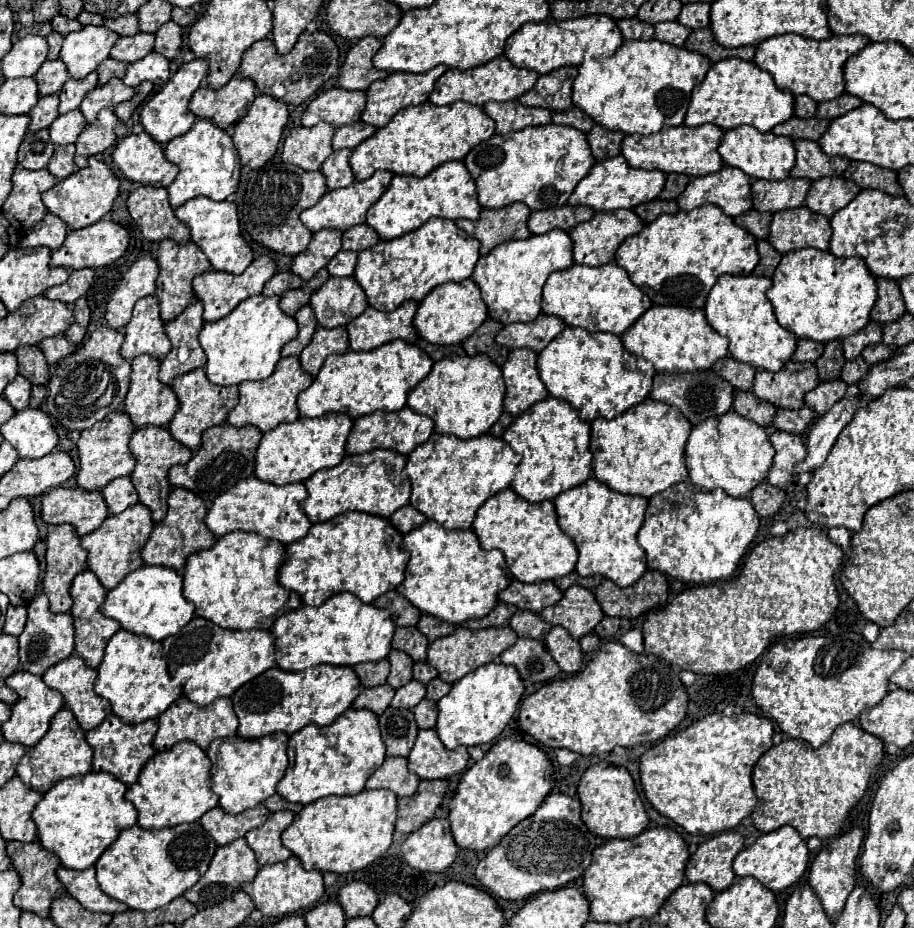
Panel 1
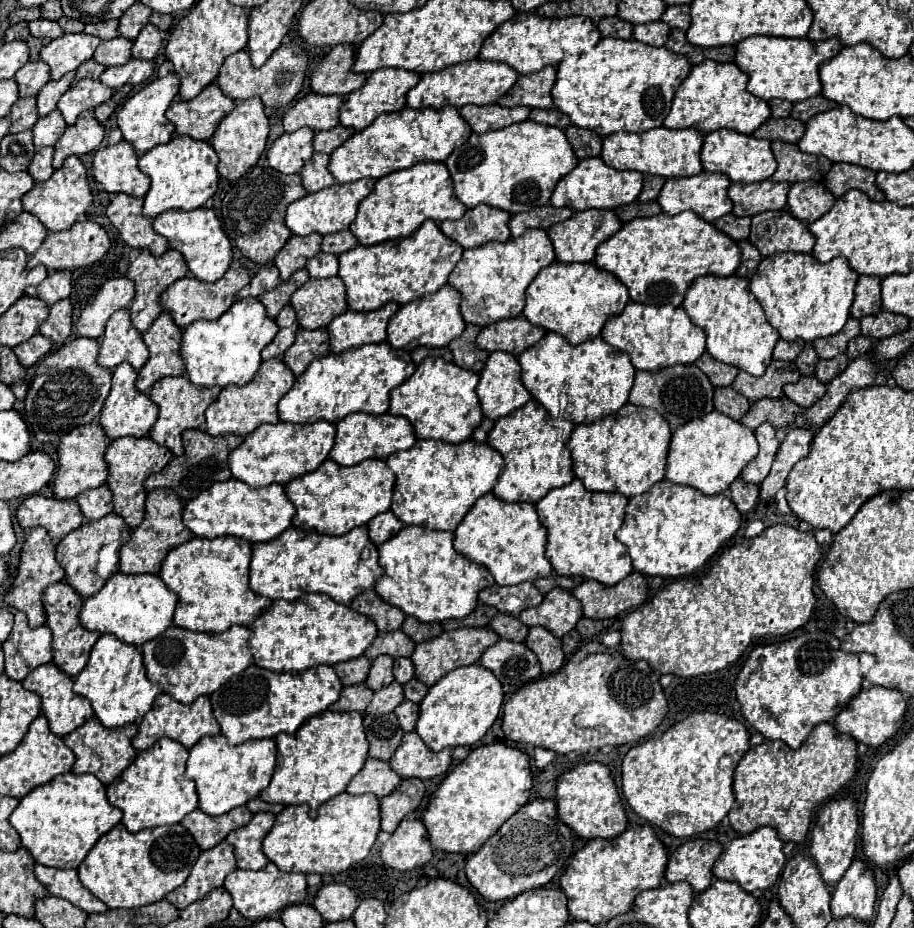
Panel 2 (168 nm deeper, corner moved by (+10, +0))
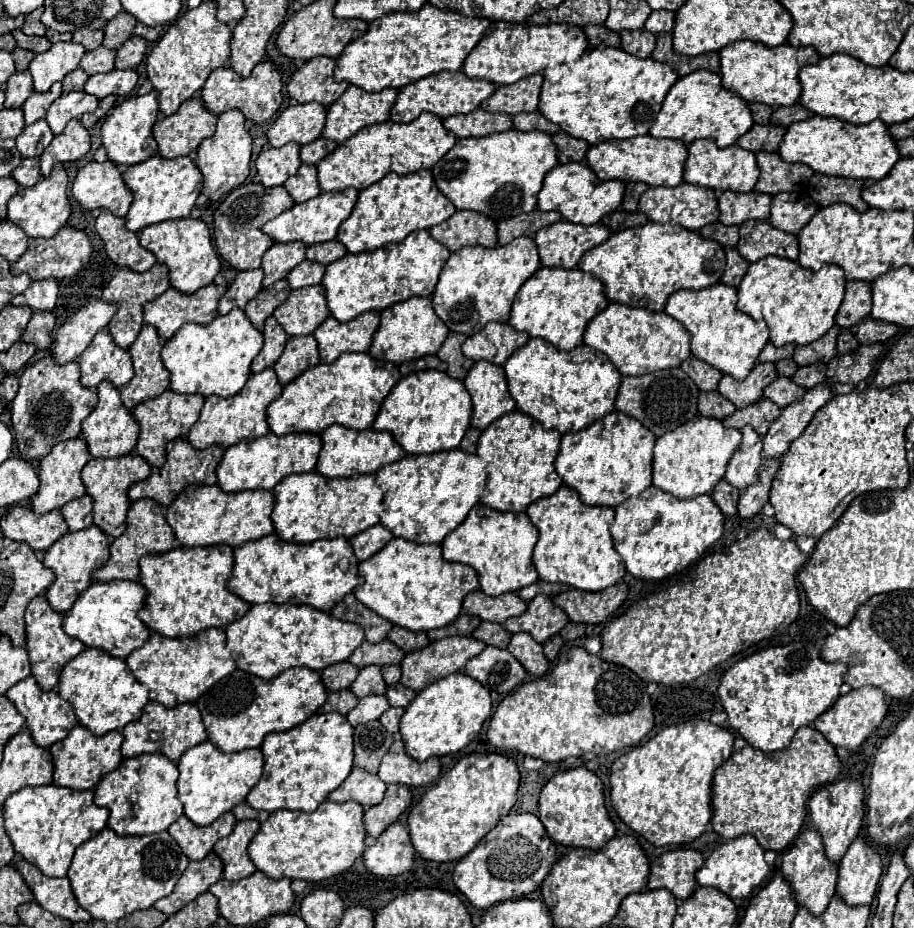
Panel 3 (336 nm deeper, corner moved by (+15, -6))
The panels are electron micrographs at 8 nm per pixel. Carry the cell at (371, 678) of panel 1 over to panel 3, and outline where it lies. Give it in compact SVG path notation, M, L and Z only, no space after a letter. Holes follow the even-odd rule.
M339 662L339 664L331 664L321 672L321 682L329 692L337 692L337 690L345 690L351 686L351 682L357 678L359 668L353 666L351 662Z

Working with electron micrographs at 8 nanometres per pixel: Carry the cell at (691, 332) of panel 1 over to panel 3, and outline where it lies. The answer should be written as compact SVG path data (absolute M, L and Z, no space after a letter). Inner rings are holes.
M613 302L589 322L583 334L583 344L605 354L621 376L641 376L655 370L675 368L691 356L689 332L675 318L665 312L649 312L645 308Z

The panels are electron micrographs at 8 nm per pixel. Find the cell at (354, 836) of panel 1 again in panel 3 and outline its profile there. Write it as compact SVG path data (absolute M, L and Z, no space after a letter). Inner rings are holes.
M325 800L315 812L273 812L259 828L249 844L249 858L269 878L301 878L311 882L327 880L345 872L365 850L363 808L357 802L329 802Z

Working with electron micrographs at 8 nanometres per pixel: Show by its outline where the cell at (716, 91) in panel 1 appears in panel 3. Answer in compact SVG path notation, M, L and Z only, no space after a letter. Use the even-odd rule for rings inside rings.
M697 70L679 78L673 84L673 88L667 92L661 112L657 114L655 124L649 130L649 136L673 138L685 144L691 144L697 138L707 138L713 140L717 146L727 148L735 144L737 138L743 136L751 126L753 126L753 116L747 104L741 98L733 96L731 90L725 90L717 74L707 70Z

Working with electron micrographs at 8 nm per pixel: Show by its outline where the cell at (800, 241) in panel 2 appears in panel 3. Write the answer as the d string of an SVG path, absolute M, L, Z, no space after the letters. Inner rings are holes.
M765 220L743 222L739 234L741 238L737 242L737 250L747 262L757 262L769 254L787 260L797 260L799 256L797 238L769 226L769 222Z

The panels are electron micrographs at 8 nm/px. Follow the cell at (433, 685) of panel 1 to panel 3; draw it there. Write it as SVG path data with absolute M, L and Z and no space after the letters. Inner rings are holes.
M393 684L393 686L387 686L387 700L389 700L389 704L391 706L401 706L401 708L405 708L405 706L409 706L409 702L415 698L415 694L417 692L413 692L413 690L409 690L407 686L403 686L403 684Z

